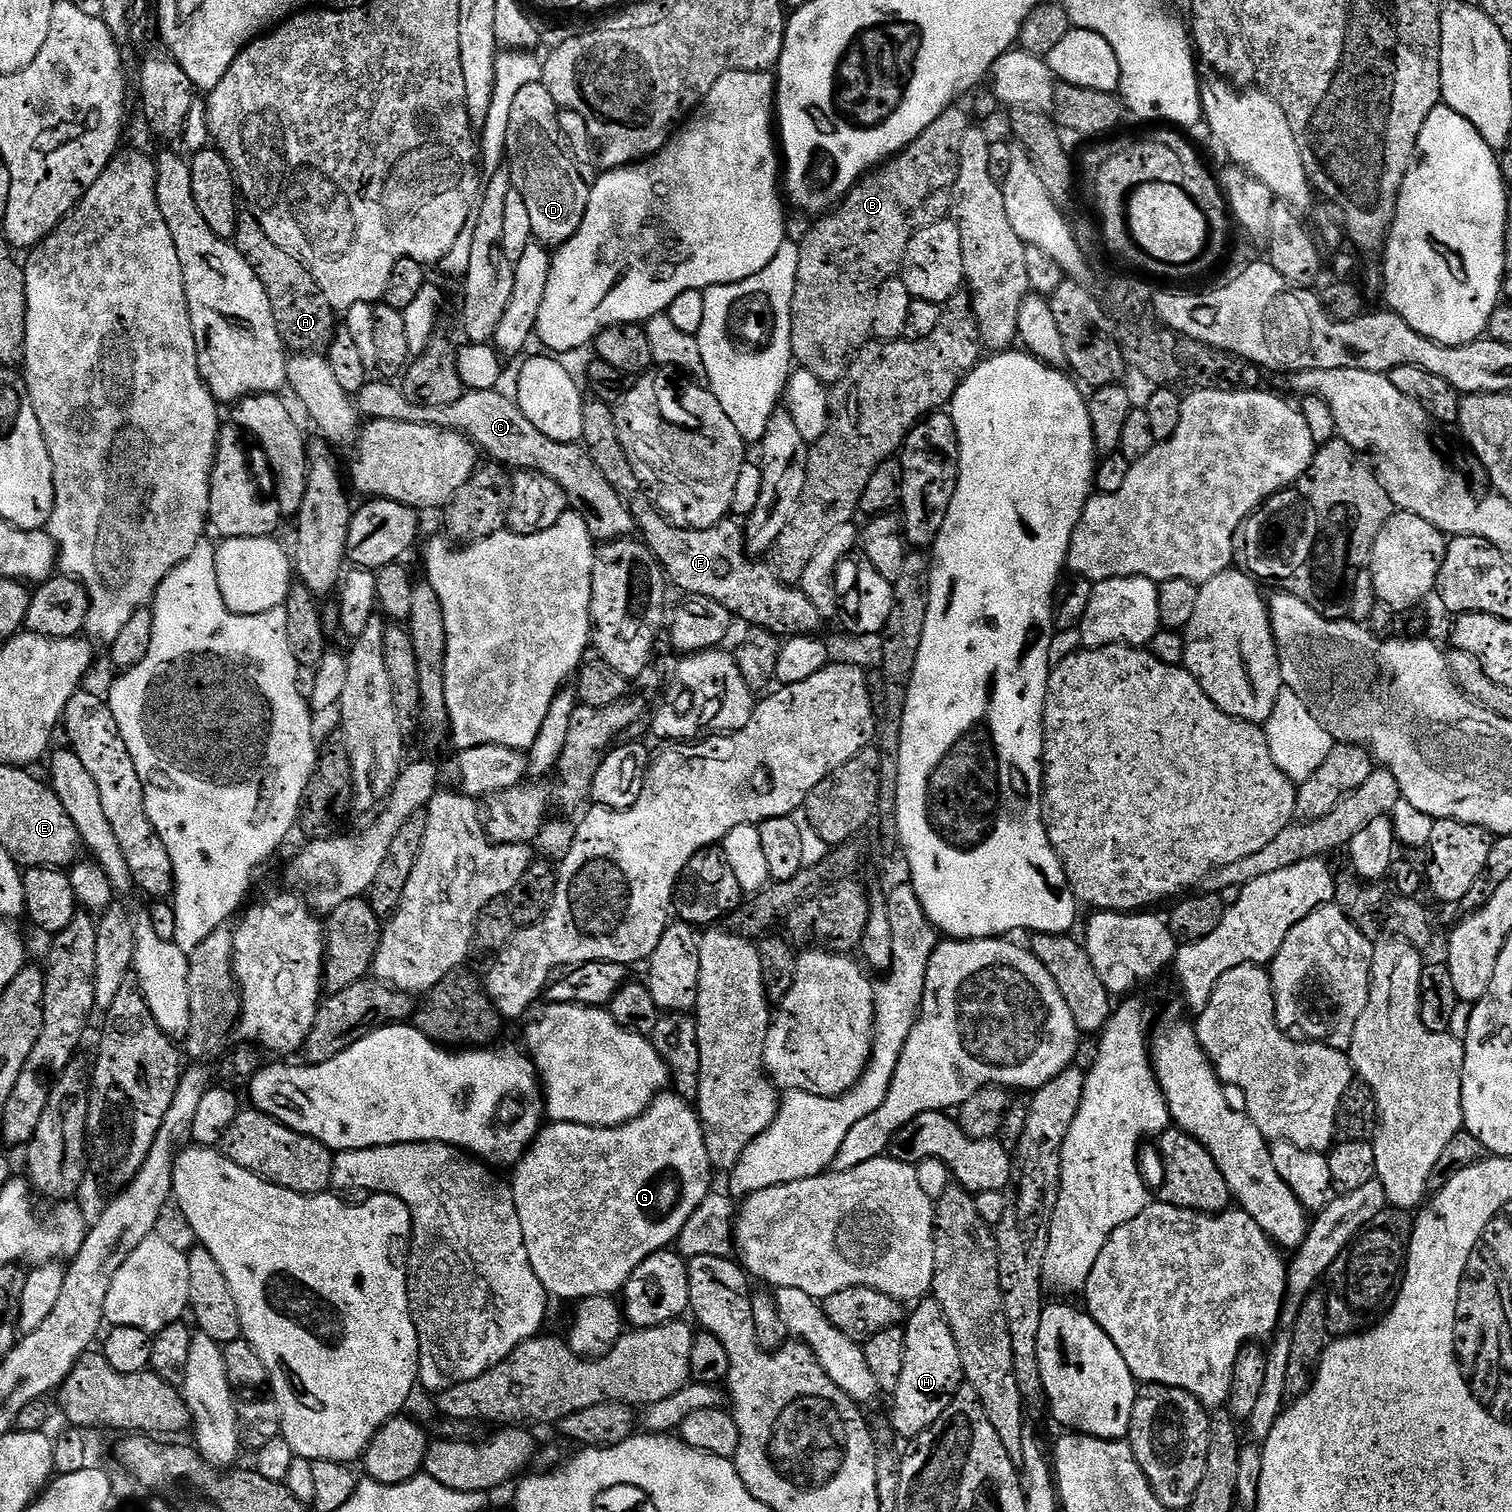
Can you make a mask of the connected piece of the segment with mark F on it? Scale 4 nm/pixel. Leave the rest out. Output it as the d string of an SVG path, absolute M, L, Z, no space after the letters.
M591 394L585 395L582 430L583 446L588 449L598 470L606 476L606 481L612 483L614 490L626 498L627 508L632 512L639 535L656 556L664 569L667 583L673 589L681 588L688 596L714 598L714 602L722 602L722 606L726 606L726 610L730 610L737 621L745 620L745 625L765 628L781 638L811 636L820 632L822 617L814 602L810 602L810 598L806 598L799 587L785 584L771 563L757 562L749 557L745 529L741 525L739 528L735 519L725 518L706 530L676 528L668 523L649 493L648 497L646 493L632 488L637 469L620 444L613 405Z

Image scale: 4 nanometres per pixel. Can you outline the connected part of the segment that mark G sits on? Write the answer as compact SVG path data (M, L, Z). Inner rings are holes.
M665 1090L655 1096L652 1104L638 1118L621 1124L618 1128L595 1128L581 1124L558 1124L548 1122L536 1135L536 1140L528 1147L524 1157L514 1166L516 1172L510 1176L514 1206L518 1210L518 1222L522 1222L522 1238L526 1238L526 1254L530 1254L530 1266L534 1266L534 1274L538 1274L538 1282L548 1291L549 1297L560 1300L579 1302L591 1296L615 1297L627 1284L628 1279L650 1258L655 1252L665 1251L669 1246L675 1245L682 1234L682 1226L690 1222L690 1214L702 1206L702 1202L713 1191L712 1176L714 1169L710 1158L706 1154L704 1141L704 1126L700 1123L699 1115L689 1101L677 1096L675 1091Z

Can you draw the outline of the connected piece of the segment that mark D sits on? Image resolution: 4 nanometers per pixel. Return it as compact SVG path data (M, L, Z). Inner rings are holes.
M542 82L522 86L521 92L514 97L514 107L510 109L510 130L506 130L506 167L512 173L512 187L522 194L522 202L526 202L533 237L545 246L559 246L574 238L586 214L590 184L584 181L580 173L581 165L573 156L568 139L560 129L560 112L550 90L546 90Z

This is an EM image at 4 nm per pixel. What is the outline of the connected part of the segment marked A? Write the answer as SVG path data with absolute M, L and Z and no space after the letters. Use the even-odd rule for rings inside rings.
M247 210L241 211L236 223L234 243L236 249L242 254L242 258L246 258L246 262L250 262L250 270L254 270L258 282L264 284L266 294L270 298L270 310L274 310L274 322L278 326L278 334L284 339L285 345L296 354L302 352L327 353L338 327L338 321L336 321L338 313L330 306L330 302L326 302L326 294L322 294L318 282L314 282L314 274L310 274L308 267L297 256L286 254L286 250L274 246L274 242L270 242L270 238L266 238L260 223Z

